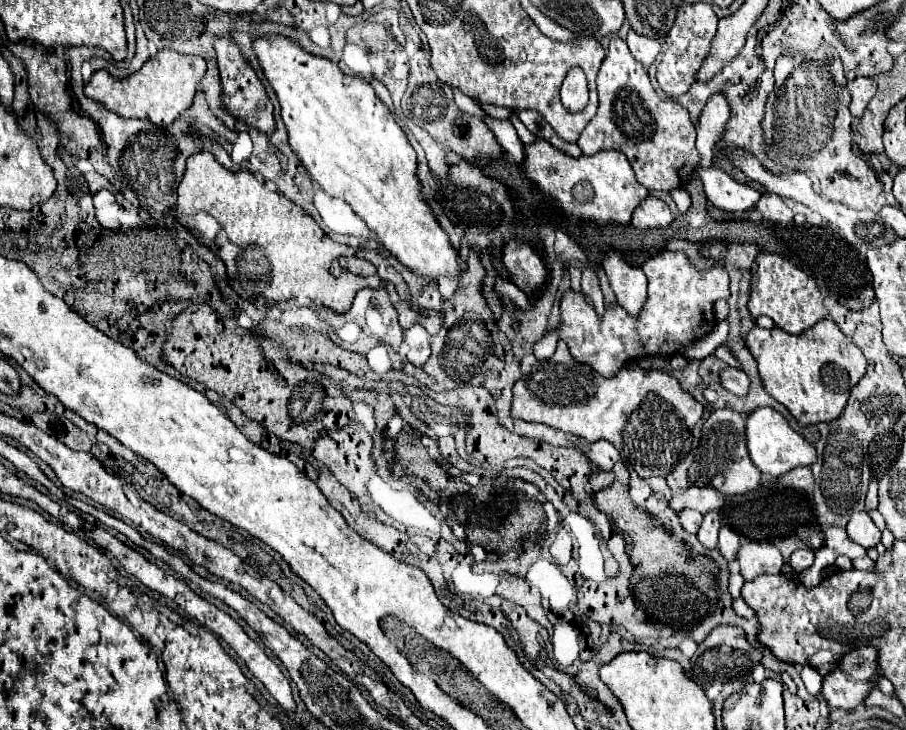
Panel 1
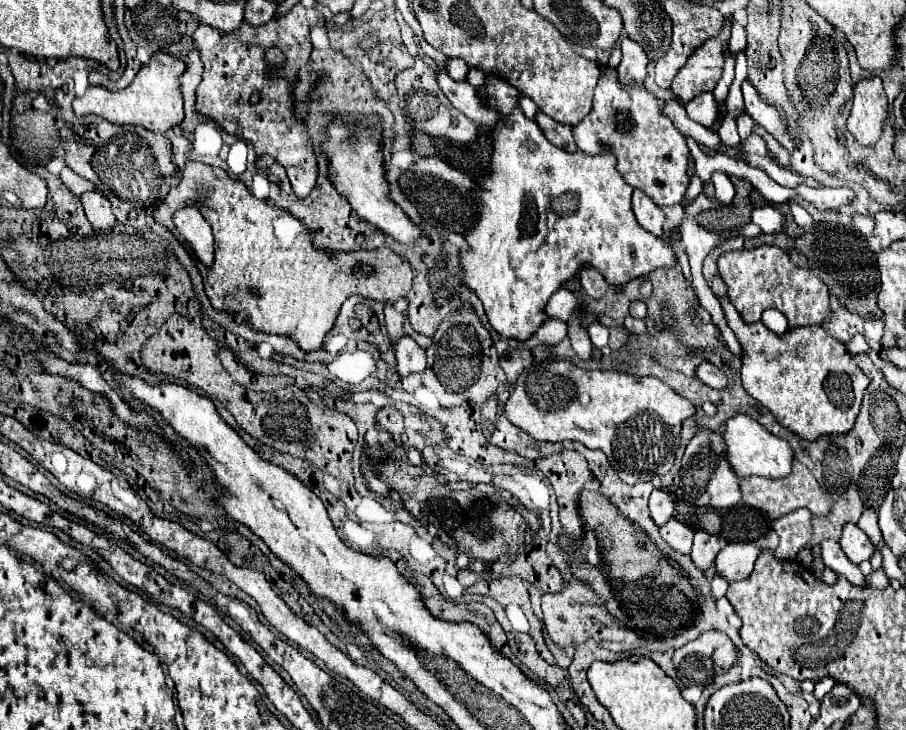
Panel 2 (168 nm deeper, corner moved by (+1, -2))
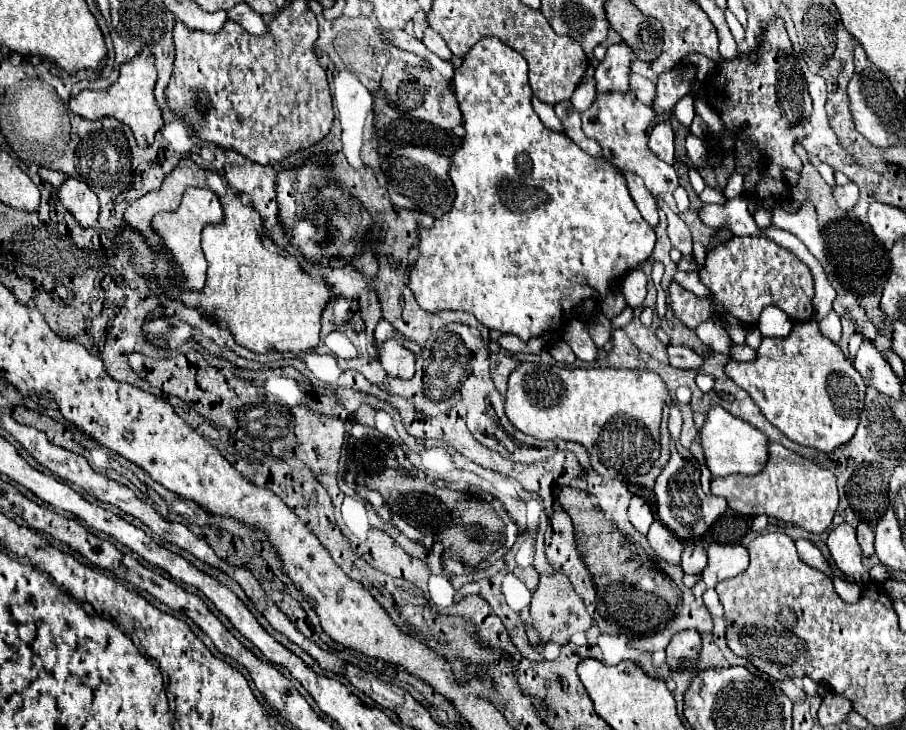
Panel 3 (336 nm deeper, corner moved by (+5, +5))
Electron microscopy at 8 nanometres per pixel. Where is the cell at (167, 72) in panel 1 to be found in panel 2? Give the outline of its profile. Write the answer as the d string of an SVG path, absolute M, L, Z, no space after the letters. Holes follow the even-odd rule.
M154 53L148 65L142 65L136 73L134 81L120 91L108 91L104 87L88 87L82 97L76 97L72 101L72 109L76 117L84 115L96 115L116 125L140 125L154 133L166 133L168 129L176 127L184 119L182 111L182 95L180 95L180 83L178 77L186 69L184 61L176 59L168 53Z

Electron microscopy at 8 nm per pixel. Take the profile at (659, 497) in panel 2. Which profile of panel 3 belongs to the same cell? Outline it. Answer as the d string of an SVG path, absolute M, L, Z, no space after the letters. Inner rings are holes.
M634 496L632 502L630 502L630 508L628 508L628 518L630 522L634 524L634 528L642 534L648 534L648 528L652 524L652 508L650 504L642 498L642 496Z

